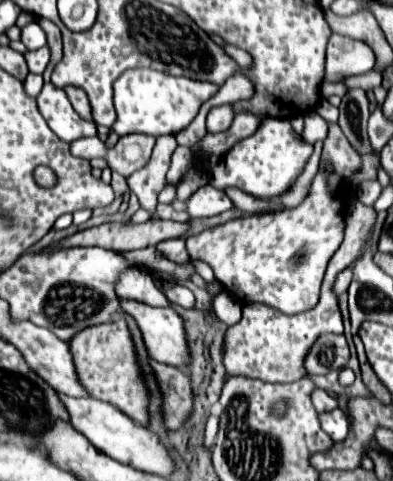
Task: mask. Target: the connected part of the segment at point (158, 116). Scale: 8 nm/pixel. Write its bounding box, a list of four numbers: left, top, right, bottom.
[112,68,218,136]

